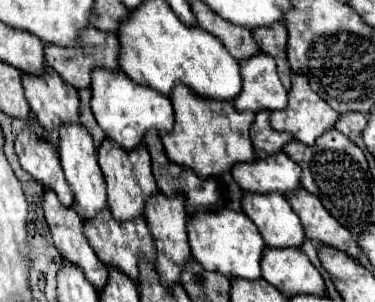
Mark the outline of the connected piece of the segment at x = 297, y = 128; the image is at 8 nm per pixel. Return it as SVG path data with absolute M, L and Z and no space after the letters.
M292 74L292 88L288 92L288 106L284 110L272 110L270 112L270 124L274 130L280 132L290 132L296 140L300 140L302 144L310 146L314 144L314 140L318 136L322 136L322 132L332 130L334 122L338 120L338 112L330 108L328 102L324 102L308 84L306 78L302 78L302 74Z

